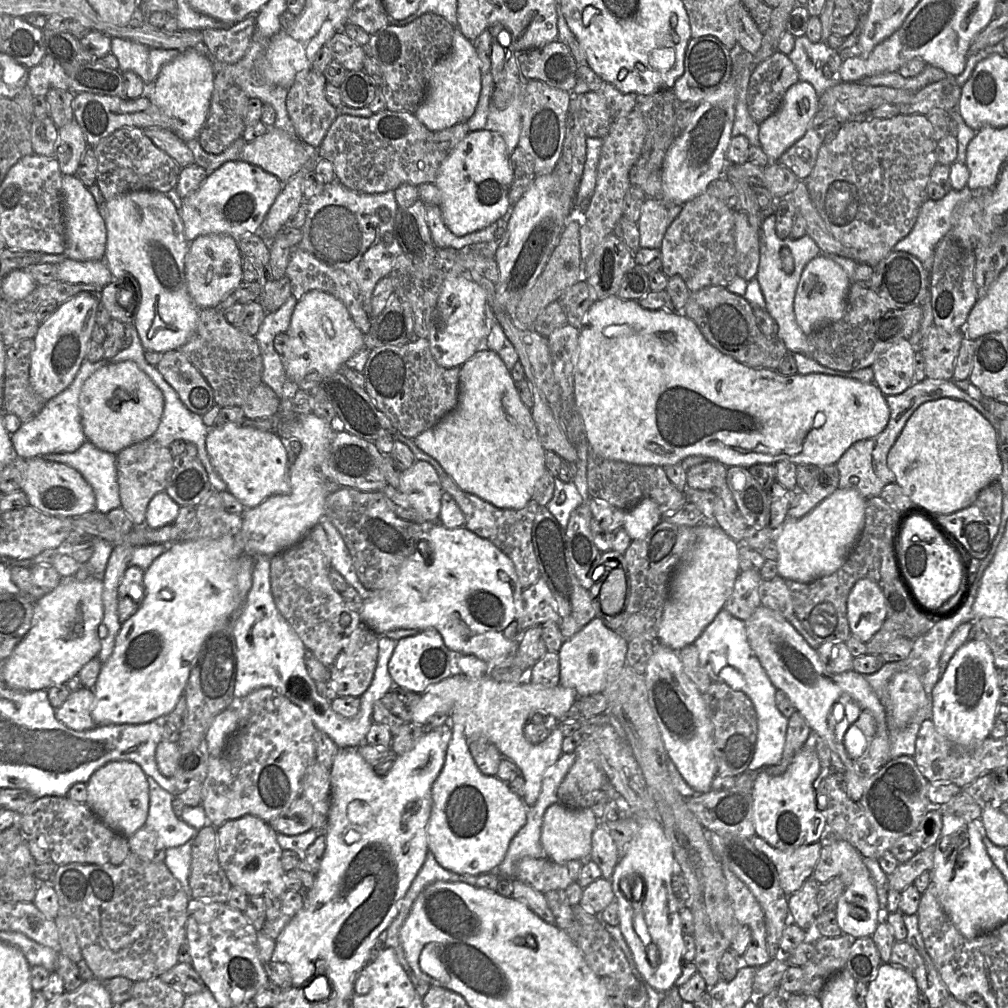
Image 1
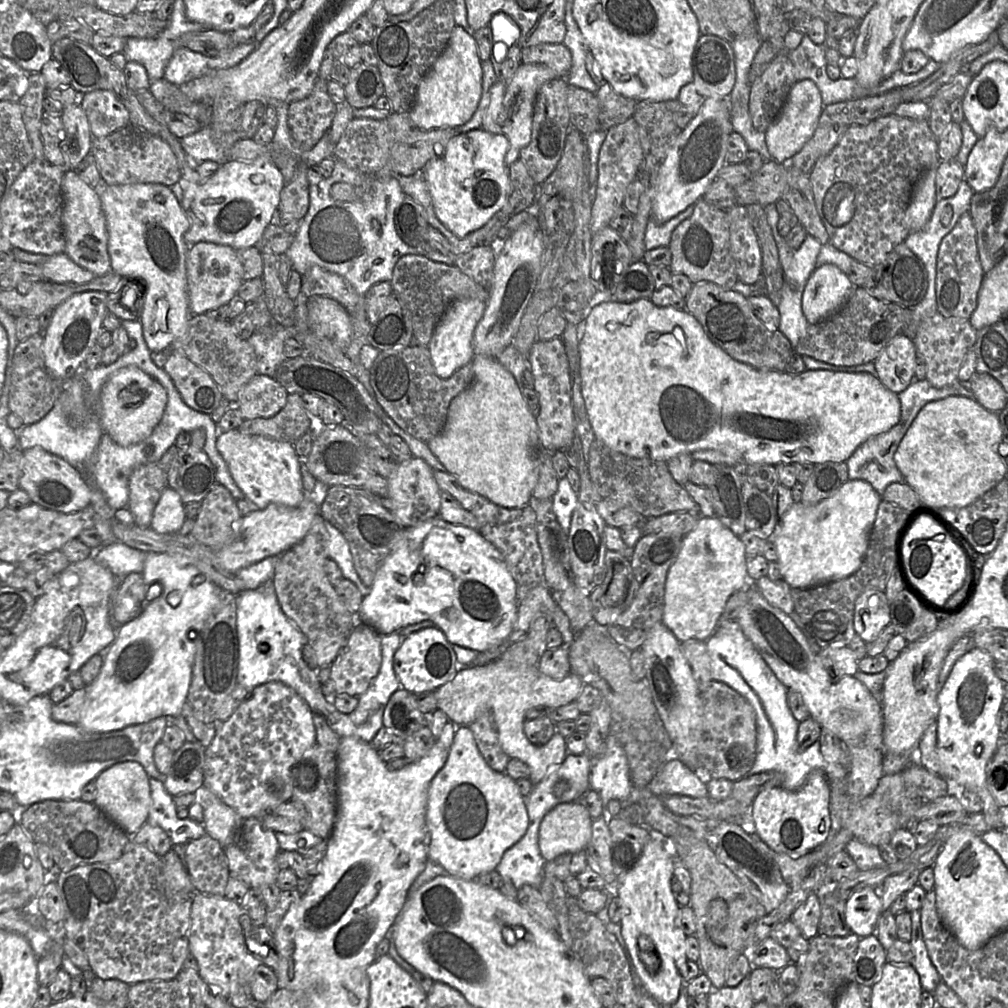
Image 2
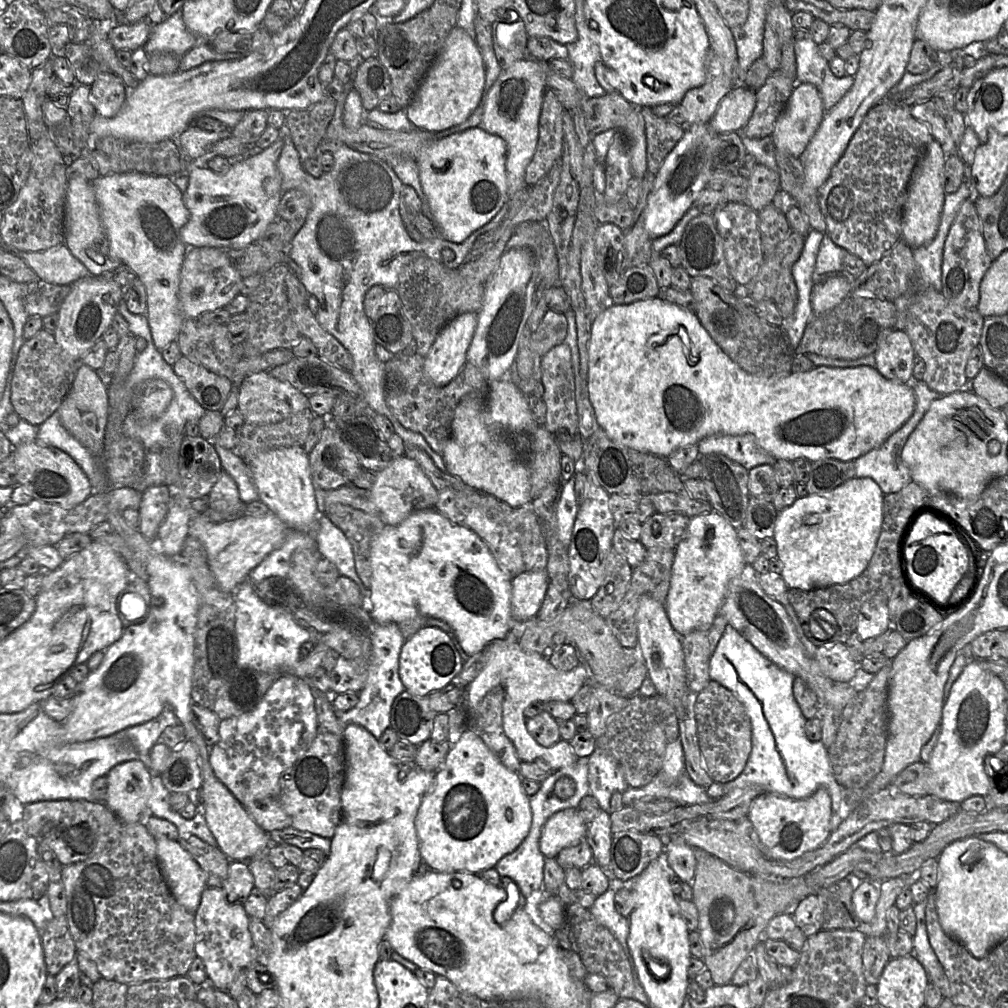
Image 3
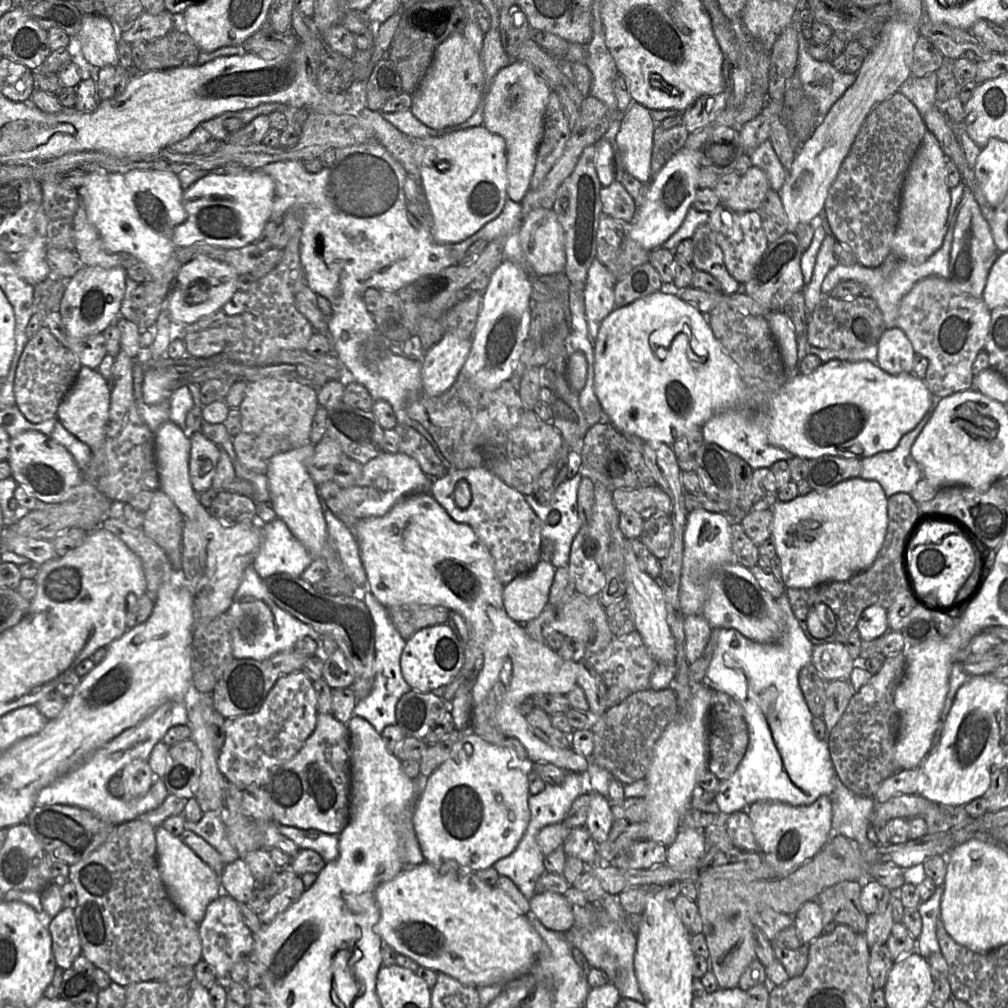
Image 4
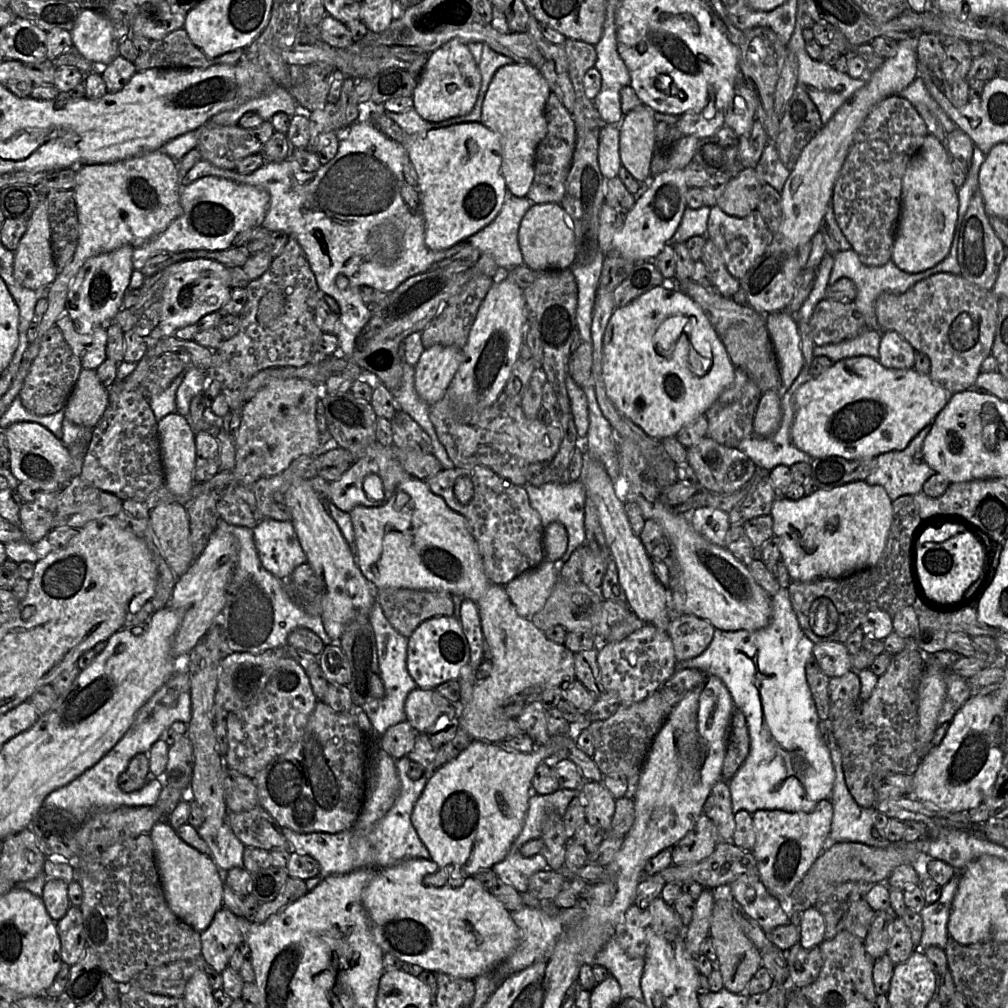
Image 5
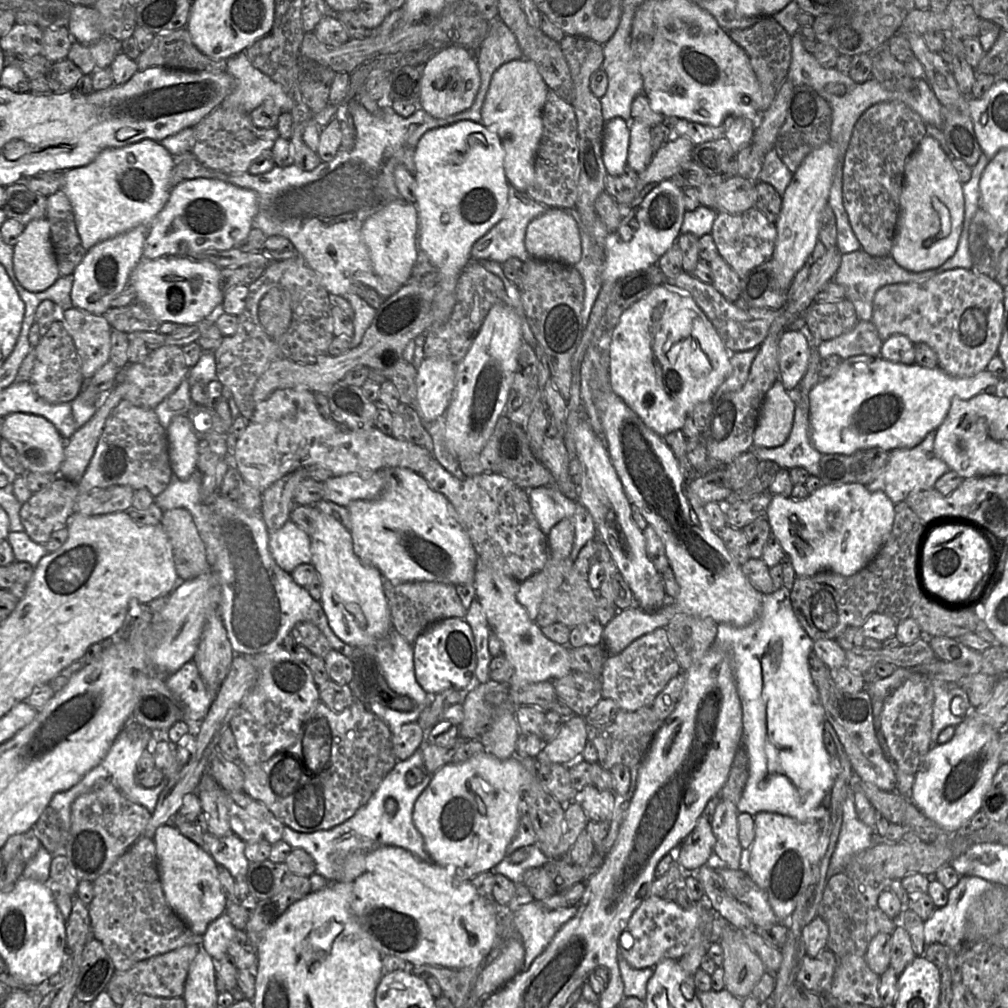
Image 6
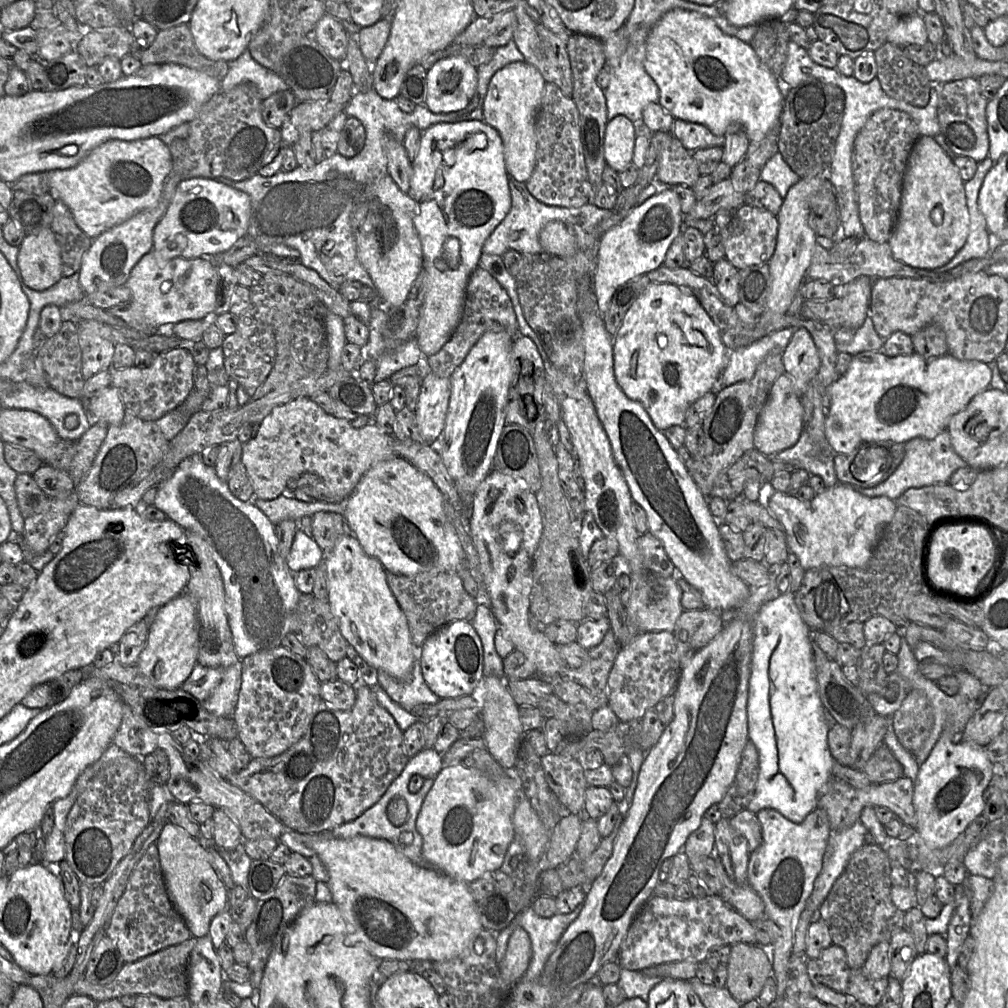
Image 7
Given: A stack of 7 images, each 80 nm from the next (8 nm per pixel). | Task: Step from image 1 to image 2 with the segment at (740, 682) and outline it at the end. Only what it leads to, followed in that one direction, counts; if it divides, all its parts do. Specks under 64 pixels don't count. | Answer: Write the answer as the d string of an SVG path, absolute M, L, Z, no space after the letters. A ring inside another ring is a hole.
M722 621L706 640L711 659L712 680L723 682L743 695L756 713L756 756L748 775L767 771L780 773L786 789L796 790L813 770L824 770L825 761L818 740L800 752L796 737L799 721L787 704L788 688L776 677L771 668L745 636L737 621Z

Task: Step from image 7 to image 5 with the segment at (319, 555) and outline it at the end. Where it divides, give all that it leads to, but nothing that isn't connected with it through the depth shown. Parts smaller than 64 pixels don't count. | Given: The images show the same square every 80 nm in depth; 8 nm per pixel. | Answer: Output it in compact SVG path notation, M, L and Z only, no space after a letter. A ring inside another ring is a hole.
M264 518L252 531L261 564L279 579L291 578L294 570L308 561L291 521Z

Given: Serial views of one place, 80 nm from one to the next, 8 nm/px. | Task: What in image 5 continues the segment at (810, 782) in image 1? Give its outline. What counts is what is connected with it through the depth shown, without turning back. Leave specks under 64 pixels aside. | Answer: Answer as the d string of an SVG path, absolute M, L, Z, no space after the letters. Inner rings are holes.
M823 799L811 812L761 809L755 811L752 818L756 832L752 853L760 881L771 896L787 907L787 898L824 851L824 843L831 831L833 806L830 799Z

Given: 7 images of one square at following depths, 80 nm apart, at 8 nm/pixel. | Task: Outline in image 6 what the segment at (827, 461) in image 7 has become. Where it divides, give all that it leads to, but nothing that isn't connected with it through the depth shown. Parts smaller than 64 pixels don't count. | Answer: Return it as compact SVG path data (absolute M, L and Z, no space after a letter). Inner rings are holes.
M800 389L789 391L795 401L795 414L791 433L784 444L766 448L753 445L750 451L759 461L771 460L781 468L806 469L810 475L819 477L822 454L815 449L810 438L808 412L801 406Z

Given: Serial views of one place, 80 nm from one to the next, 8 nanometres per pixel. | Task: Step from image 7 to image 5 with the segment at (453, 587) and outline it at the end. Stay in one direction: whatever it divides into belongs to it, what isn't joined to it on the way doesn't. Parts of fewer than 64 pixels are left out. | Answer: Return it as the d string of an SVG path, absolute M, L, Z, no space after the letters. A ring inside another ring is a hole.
M409 588L377 590L377 602L392 626L407 639L423 622L454 615L452 594Z

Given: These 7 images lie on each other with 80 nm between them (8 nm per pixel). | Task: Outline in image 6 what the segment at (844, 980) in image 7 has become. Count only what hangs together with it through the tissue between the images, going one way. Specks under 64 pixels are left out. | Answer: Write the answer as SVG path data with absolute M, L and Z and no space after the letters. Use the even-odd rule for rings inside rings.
M824 948L813 958L805 955L795 979L812 992L826 994L831 986L837 962L838 957L828 948Z

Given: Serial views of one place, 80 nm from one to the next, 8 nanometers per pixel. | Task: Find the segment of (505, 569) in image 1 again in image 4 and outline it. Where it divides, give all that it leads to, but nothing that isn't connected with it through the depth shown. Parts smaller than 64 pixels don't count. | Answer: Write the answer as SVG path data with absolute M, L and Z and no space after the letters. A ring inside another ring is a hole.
M423 492L403 498L384 516L360 519L355 537L362 565L378 602L388 610L402 606L443 606L459 613L469 626L462 671L480 672L484 644L492 632L487 609L504 608L505 585L497 578L492 556L474 530L467 524L454 521L430 492Z

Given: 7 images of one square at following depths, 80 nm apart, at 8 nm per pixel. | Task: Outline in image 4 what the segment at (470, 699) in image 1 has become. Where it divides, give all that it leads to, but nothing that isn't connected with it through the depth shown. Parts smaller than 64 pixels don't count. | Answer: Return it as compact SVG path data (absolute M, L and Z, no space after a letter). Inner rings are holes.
M488 607L492 632L484 644L483 666L471 690L471 731L492 745L507 748L524 762L514 745L523 745L532 764L552 764L570 772L585 773L589 759L573 748L554 748L537 738L520 713L524 699L536 695L567 695L578 686L580 663L566 661L548 644L531 639L524 626L512 620L504 608Z

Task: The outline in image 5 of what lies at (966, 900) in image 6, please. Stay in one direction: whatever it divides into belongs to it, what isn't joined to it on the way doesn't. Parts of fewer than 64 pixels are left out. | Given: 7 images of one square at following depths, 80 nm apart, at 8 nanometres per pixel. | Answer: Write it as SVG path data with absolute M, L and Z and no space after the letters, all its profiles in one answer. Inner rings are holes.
M957 875L947 884L942 886L940 898L932 903L926 904L920 911L923 920L923 933L919 950L926 950L930 946L945 948L950 936L947 924L951 913L951 906L958 888L959 877Z

